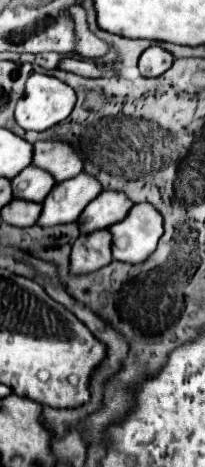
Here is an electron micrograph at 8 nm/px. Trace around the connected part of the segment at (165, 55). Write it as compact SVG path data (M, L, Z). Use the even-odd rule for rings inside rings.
M152 45L142 53L138 69L140 69L142 77L158 77L164 71L168 71L172 67L172 63L174 63L174 57L166 49Z

